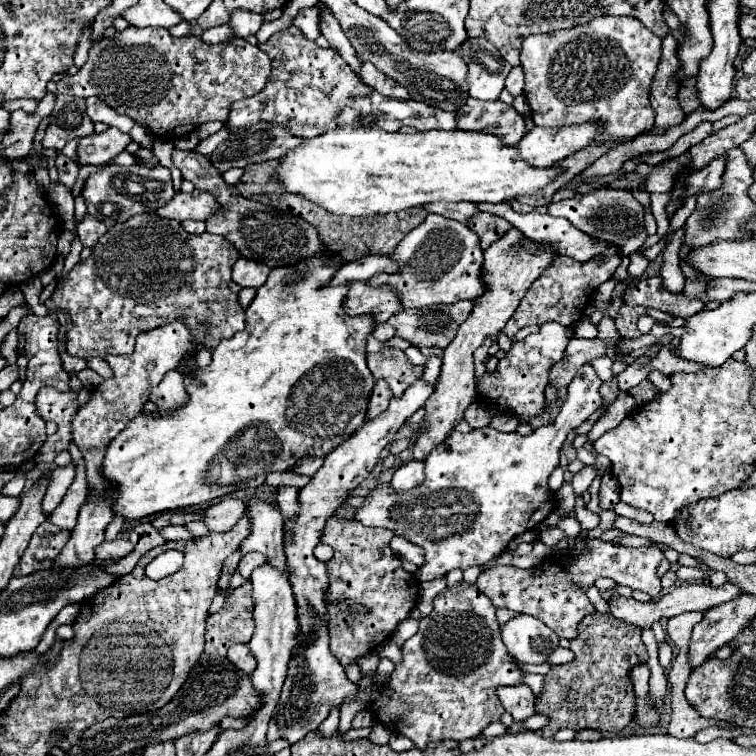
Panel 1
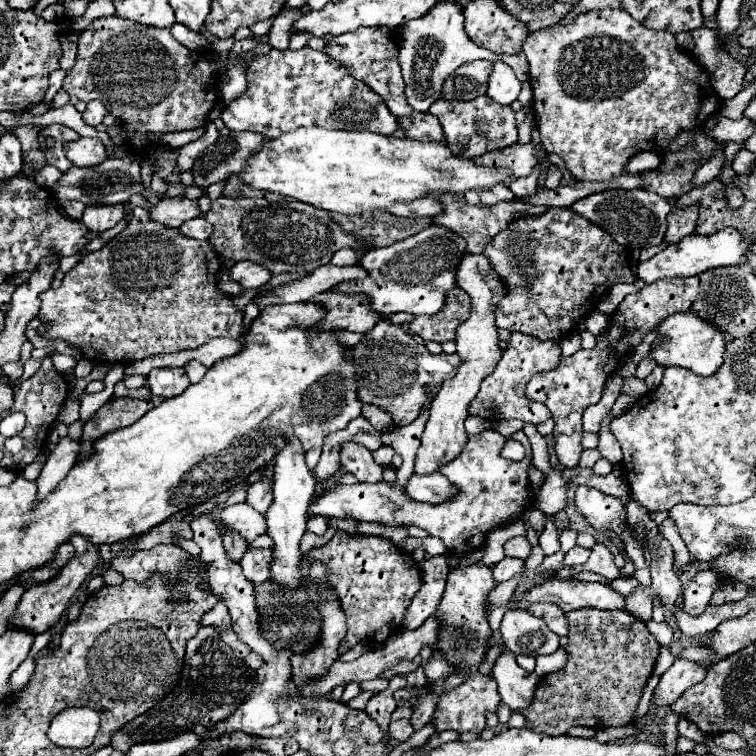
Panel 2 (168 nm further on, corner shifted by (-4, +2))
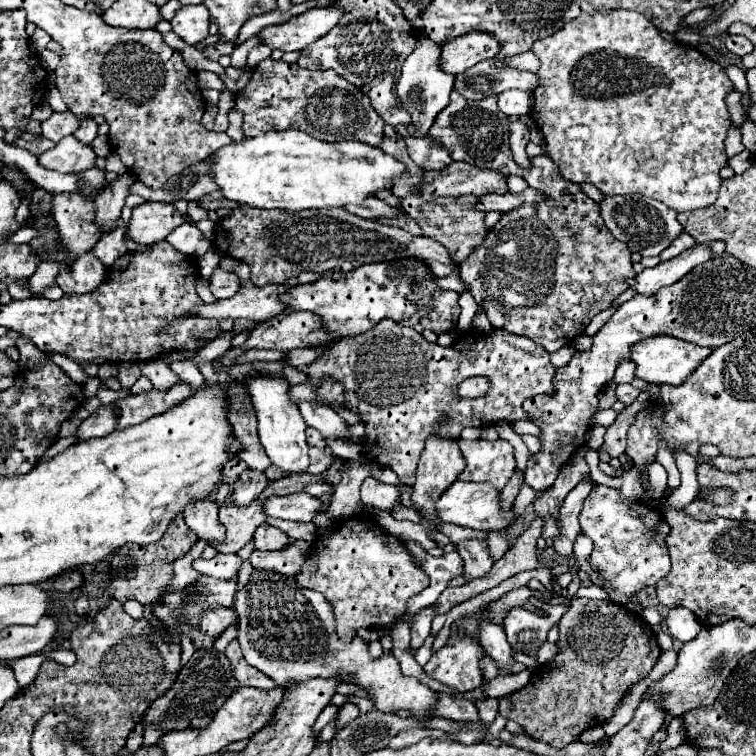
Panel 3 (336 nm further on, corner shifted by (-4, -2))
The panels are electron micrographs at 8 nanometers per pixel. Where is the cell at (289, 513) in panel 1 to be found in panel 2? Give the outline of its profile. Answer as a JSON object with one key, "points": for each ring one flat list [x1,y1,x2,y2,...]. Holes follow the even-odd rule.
{"points":[[290,439,286,449,276,453,274,461,274,503,266,513,268,535,272,537,272,563,270,563,270,581,284,587,300,587,300,565,304,555,300,551,300,539,306,533,308,505,316,487,314,475,304,463,304,451,298,439]]}

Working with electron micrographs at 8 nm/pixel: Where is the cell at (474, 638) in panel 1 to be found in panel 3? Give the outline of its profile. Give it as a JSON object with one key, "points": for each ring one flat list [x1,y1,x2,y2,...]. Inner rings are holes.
{"points":[[486,539,460,541,458,543,458,553,464,559,464,577,466,577,466,581,472,581,476,577,486,575,494,565,494,559,490,555]]}

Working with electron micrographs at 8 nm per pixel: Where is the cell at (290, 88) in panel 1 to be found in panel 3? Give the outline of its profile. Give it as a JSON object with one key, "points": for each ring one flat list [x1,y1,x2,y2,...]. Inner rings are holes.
{"points":[[270,57,264,59,262,63,258,63,258,67,252,73,250,83,236,95,234,107,238,107,238,111,244,113,242,131,244,131,246,137,266,133,270,129,274,129,274,131,300,129,300,131,304,131,304,133,308,133,308,135,312,135,314,139,320,139,320,141,330,141,330,143,360,141,360,143,366,143,366,145,372,145,372,147,376,147,384,137,382,117,370,105,368,95,364,95,358,87,354,87,346,79,334,75,332,71,308,71,308,69,300,69,296,63,274,61]]}

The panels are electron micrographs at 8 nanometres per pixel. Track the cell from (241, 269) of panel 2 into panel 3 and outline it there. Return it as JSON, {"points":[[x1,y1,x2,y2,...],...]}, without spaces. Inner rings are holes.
{"points":[[218,267,210,275,210,291,216,299,228,299,234,293,238,293,238,289,240,289,240,279,236,273,230,273]]}

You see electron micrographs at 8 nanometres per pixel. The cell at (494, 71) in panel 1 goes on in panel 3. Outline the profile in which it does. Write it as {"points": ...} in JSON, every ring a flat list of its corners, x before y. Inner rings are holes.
{"points":[[518,89,504,91,502,95,498,95,498,109,508,117,528,115,532,109,532,95]]}

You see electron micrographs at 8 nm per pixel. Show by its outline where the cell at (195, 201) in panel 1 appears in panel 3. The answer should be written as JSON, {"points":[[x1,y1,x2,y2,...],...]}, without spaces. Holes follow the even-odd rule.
{"points":[[144,201,132,209,126,237,140,245,154,245,158,241,164,241,166,235,170,235,170,231,182,223,184,219,178,215,178,211,172,209,172,205]]}

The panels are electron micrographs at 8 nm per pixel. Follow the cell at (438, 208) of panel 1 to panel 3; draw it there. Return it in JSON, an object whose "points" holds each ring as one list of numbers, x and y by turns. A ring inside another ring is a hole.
{"points":[[370,197,366,199,364,203,360,205,346,205,344,207,346,211,358,215,358,217,366,217,366,219,380,219,380,217,394,217,398,213,402,213,400,209,394,209,394,207,386,207,386,203,382,203,380,199,376,197]]}

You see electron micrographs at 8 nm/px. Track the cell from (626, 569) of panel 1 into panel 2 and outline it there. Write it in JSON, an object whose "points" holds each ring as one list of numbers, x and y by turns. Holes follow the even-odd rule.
{"points":[[530,603,526,611,530,611,536,617,542,617,556,635,560,635,560,637,568,635,566,615,556,603]]}

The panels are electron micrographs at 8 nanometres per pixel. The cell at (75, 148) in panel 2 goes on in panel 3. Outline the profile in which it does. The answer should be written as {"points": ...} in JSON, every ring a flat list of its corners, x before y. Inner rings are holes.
{"points":[[68,135,60,143,56,143,52,149,44,151,38,157,38,163,46,169,60,171,60,173,80,173,94,167,96,155,92,147,86,147,78,143,72,135]]}

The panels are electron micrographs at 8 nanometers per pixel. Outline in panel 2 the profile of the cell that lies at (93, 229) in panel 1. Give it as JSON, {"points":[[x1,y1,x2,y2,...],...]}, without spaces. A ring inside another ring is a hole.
{"points":[[90,207,82,215,82,223,92,233,102,233,106,229,112,229,122,219,124,207]]}

